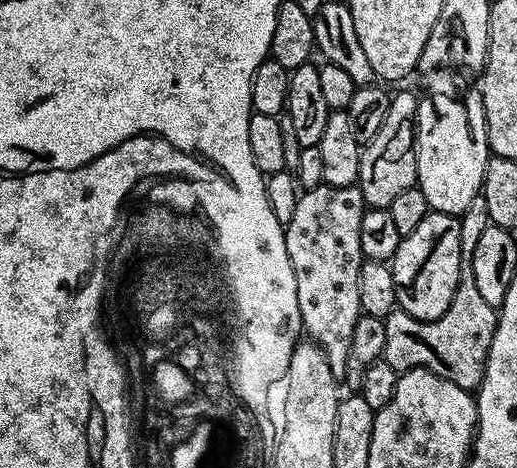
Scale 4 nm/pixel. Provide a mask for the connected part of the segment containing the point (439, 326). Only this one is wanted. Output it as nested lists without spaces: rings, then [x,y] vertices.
[[[482,195],[475,197],[473,203],[465,207],[461,220],[461,271],[449,311],[432,321],[422,321],[402,311],[390,313],[385,319],[382,360],[387,361],[389,367],[396,369],[399,374],[408,369],[428,369],[433,371],[433,375],[441,375],[441,379],[449,379],[449,383],[457,383],[457,387],[475,391],[485,376],[485,363],[497,320],[496,306],[485,303],[473,275],[473,250],[477,247],[477,239],[481,239],[481,231],[491,224],[489,207]]]

